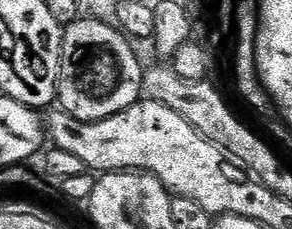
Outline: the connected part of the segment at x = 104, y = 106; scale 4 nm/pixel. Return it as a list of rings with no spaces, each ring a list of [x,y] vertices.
[[[79,17],[64,27],[60,54],[60,80],[56,86],[56,93],[62,110],[78,117],[78,121],[93,123],[102,121],[106,117],[114,117],[114,113],[130,109],[130,105],[139,103],[142,98],[145,64],[140,64],[140,59],[132,48],[135,47],[133,40],[129,39],[119,27],[111,22],[108,23],[103,23],[100,19]]]

